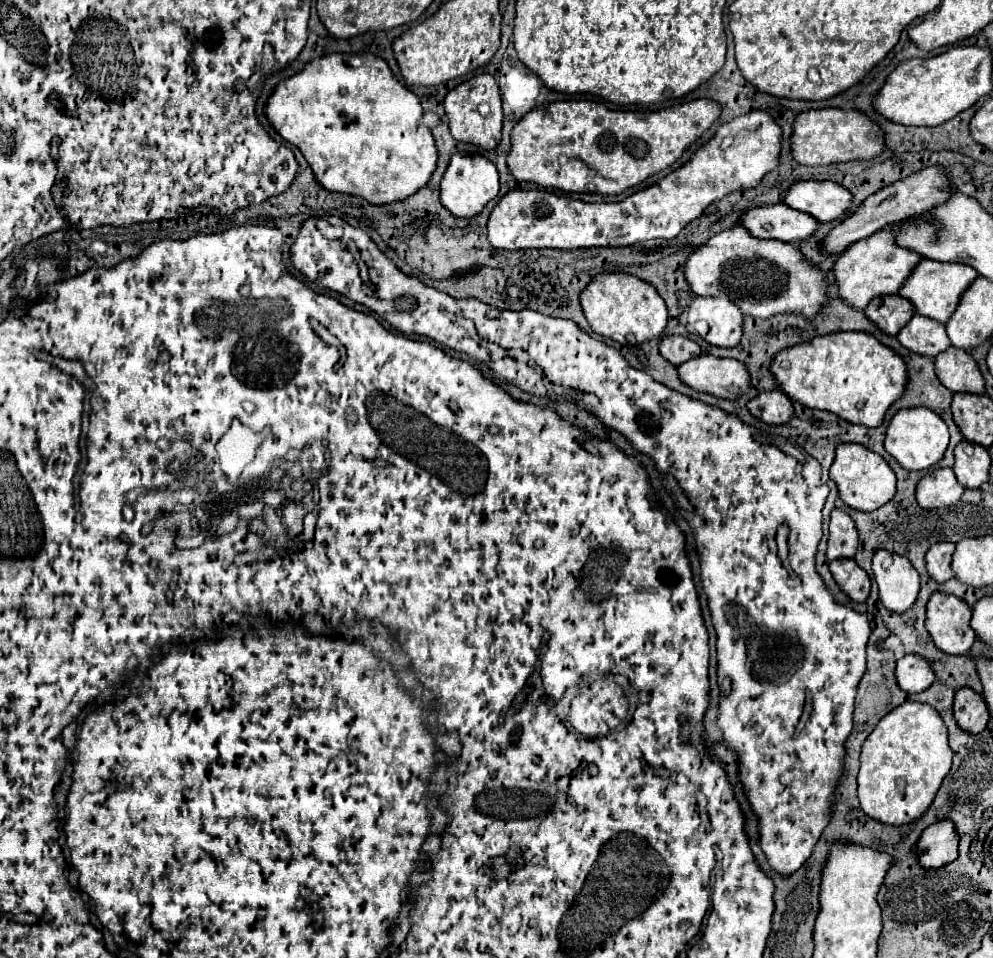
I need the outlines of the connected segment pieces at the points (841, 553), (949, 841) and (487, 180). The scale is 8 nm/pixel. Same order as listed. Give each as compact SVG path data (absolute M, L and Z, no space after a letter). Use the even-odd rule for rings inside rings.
M832 510L830 516L830 538L828 538L828 560L854 558L858 548L858 532L854 520L844 510Z
M942 820L940 824L928 826L918 840L918 860L924 868L940 868L956 860L958 856L958 834L952 822Z
M452 154L450 164L440 180L440 202L456 216L456 218L472 218L484 210L484 206L498 196L498 170L496 166L480 156L480 154Z

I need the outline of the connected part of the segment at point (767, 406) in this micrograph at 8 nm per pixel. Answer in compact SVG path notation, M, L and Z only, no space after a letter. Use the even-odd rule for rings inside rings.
M780 390L762 392L756 398L752 398L746 406L754 418L766 424L786 424L794 414L790 398Z

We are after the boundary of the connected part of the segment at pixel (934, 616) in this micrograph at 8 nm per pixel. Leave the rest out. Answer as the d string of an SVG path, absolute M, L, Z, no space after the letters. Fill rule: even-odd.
M936 592L928 602L926 628L932 642L946 654L968 654L976 638L970 618L972 608L962 598Z

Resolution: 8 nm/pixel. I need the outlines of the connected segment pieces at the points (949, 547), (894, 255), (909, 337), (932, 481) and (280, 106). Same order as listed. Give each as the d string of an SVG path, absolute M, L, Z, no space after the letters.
M940 542L934 544L928 554L926 554L926 568L930 572L930 576L936 582L946 582L950 578L954 578L950 562L952 562L952 554L956 550L956 544L952 542Z
M890 224L880 232L852 244L848 250L840 254L840 258L834 264L834 278L836 278L838 298L842 302L848 302L848 306L856 310L864 310L872 298L890 296L898 292L900 284L912 272L912 266L916 266L922 260L922 256L918 256L912 250L896 246L894 238L896 232L892 232L892 224Z
M918 314L910 318L910 322L904 326L904 330L898 332L896 338L904 348L928 358L934 358L936 354L950 348L950 338L946 336L944 324Z
M938 468L926 474L916 488L916 500L922 508L952 506L964 494L964 486L954 476L952 468Z
M358 52L358 54L326 54L326 56L320 56L320 58L312 58L306 62L306 66L290 76L290 78L284 78L278 82L278 86L274 88L274 92L270 94L270 98L266 100L266 108L264 108L264 114L268 118L268 122L274 126L274 130L286 140L290 142L292 146L296 146L302 156L306 158L306 162L310 164L310 168L314 170L318 182L330 190L330 192L344 192L344 194L352 194L352 196L358 196L358 198L364 198L368 200L370 204L390 204L390 202L398 202L398 200L406 200L408 196L412 196L416 190L420 190L422 186L426 186L426 182L430 180L434 168L436 168L436 158L438 158L438 150L434 146L434 138L432 138L432 132L428 130L428 126L422 124L422 106L420 106L420 100L414 92L410 92L408 88L404 88L392 74L390 66L380 58L380 56L374 56L374 54L364 54L364 52Z

